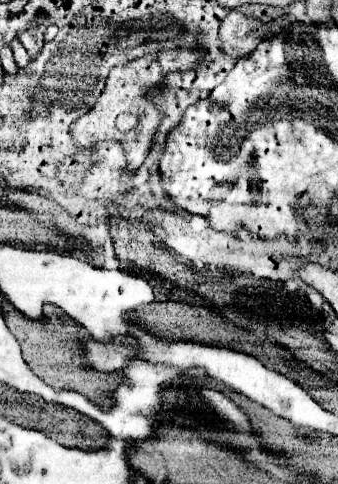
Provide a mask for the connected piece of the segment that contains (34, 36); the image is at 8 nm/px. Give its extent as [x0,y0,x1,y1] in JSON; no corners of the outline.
[19,28,43,58]

